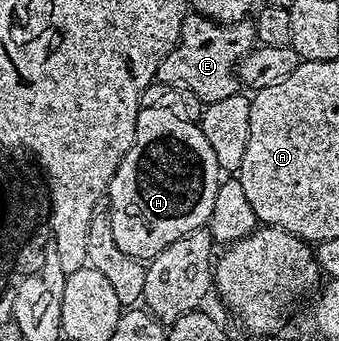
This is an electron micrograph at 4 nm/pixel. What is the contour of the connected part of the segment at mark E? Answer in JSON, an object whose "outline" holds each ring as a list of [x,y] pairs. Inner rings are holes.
{"outline":[[[198,21],[199,23],[191,23],[188,22],[186,24],[185,30],[181,36],[181,52],[183,51],[183,56],[179,59],[179,79],[184,88],[188,91],[192,91],[195,96],[203,102],[204,105],[211,105],[211,103],[215,103],[214,105],[223,105],[226,104],[228,101],[234,100],[236,98],[235,90],[240,90],[241,84],[237,78],[237,60],[235,61],[235,47],[233,44],[227,40],[227,35],[222,26],[216,25],[210,21]]]}

